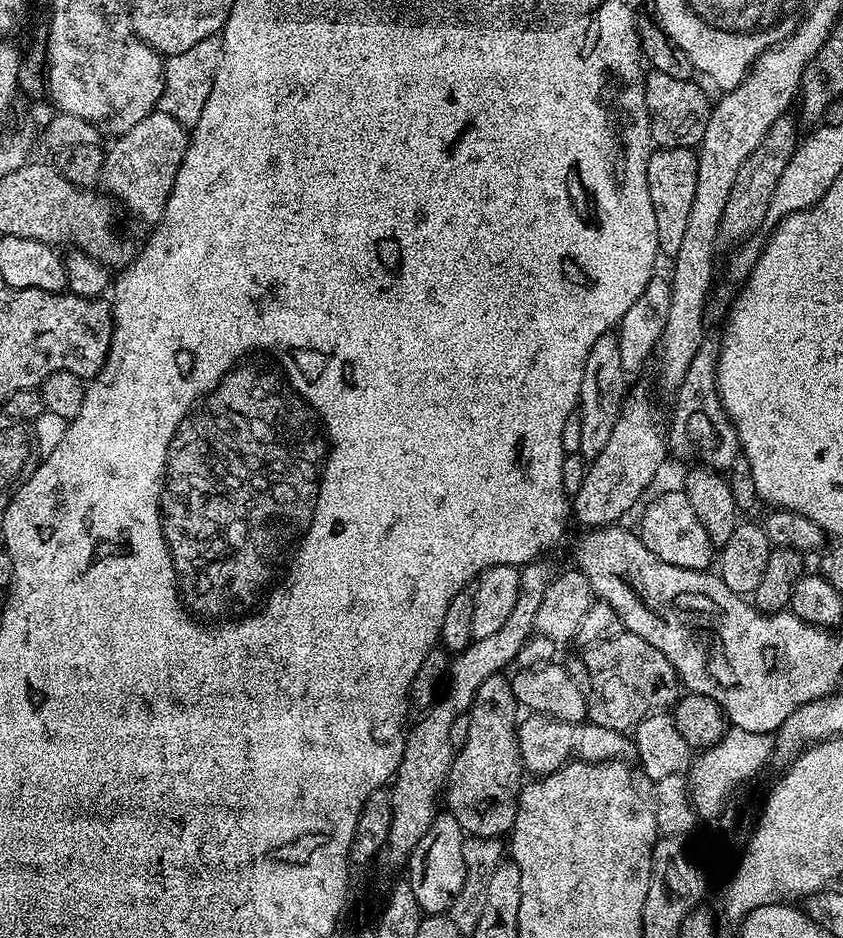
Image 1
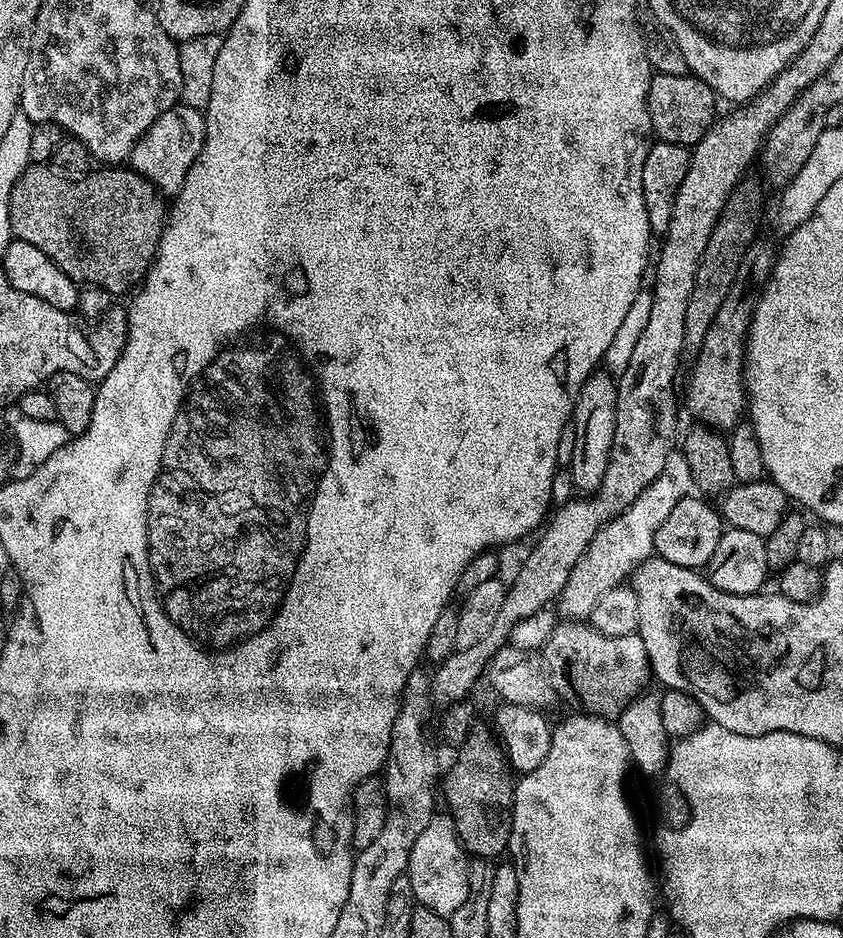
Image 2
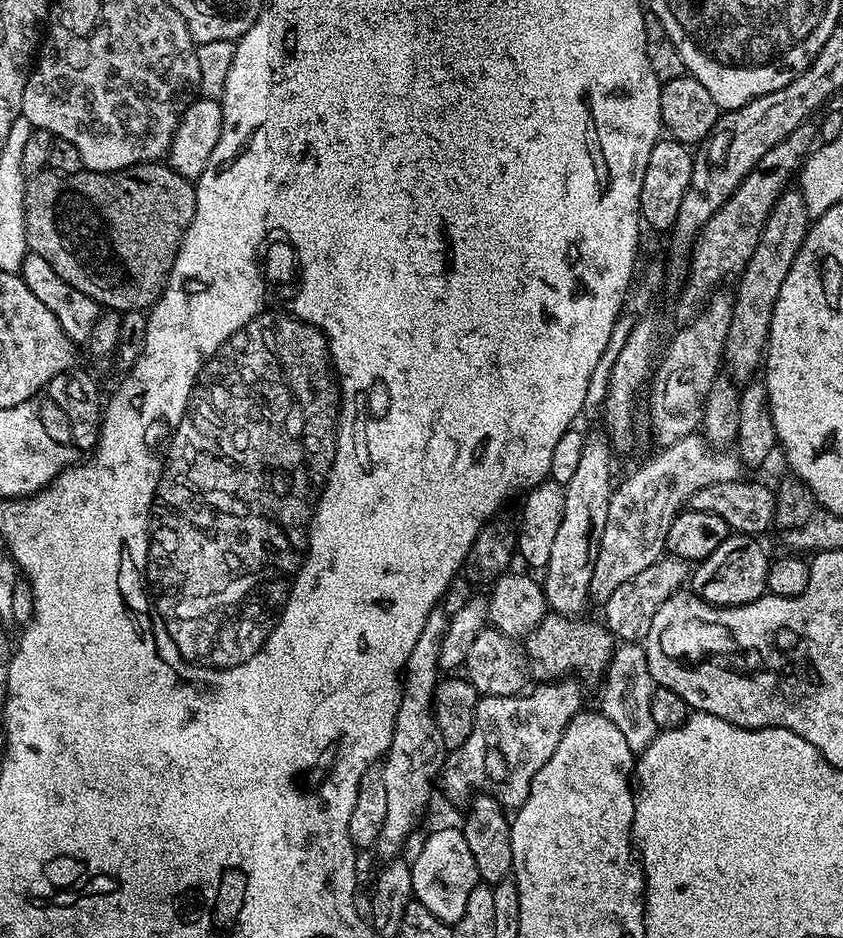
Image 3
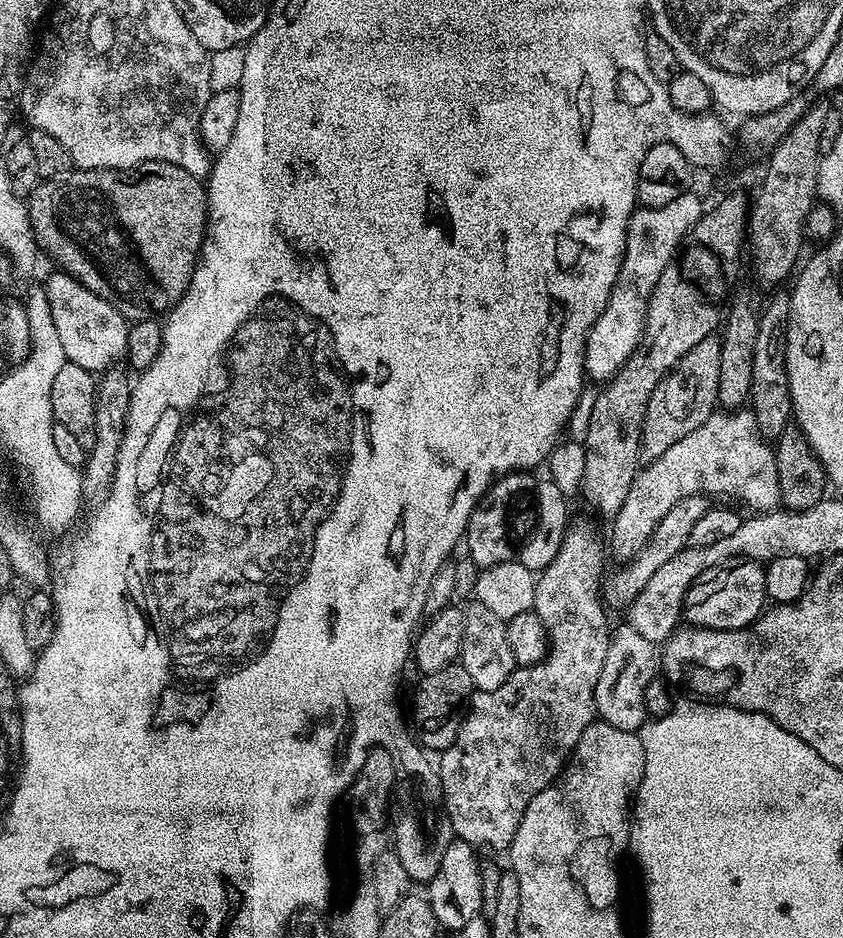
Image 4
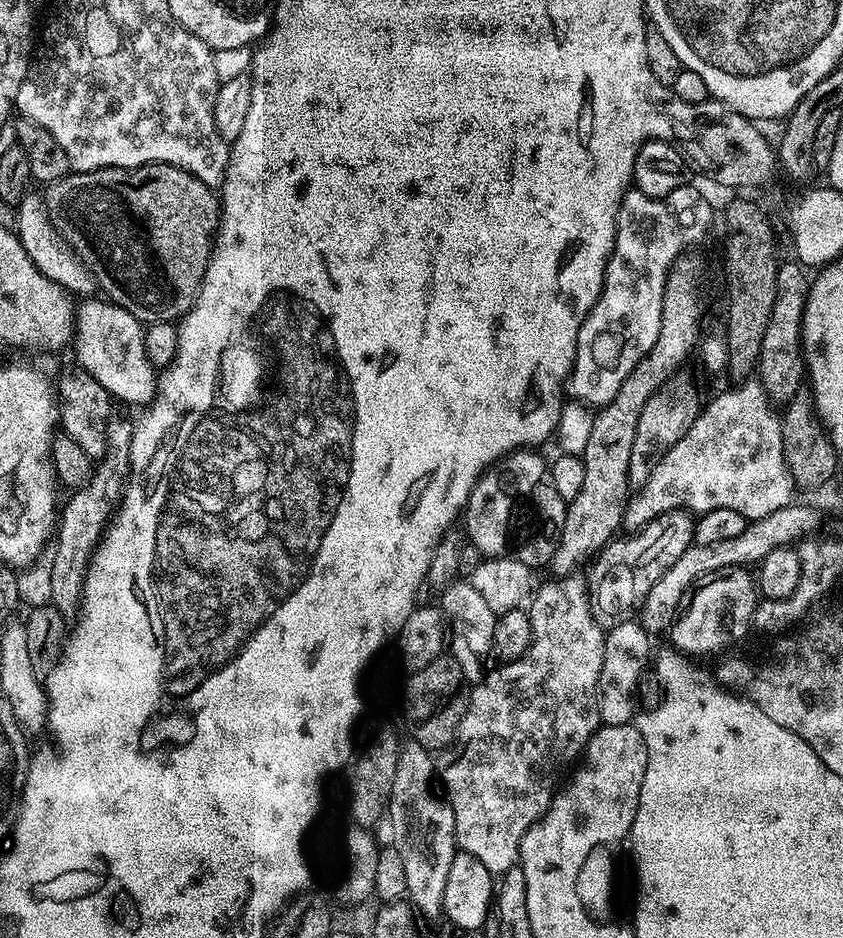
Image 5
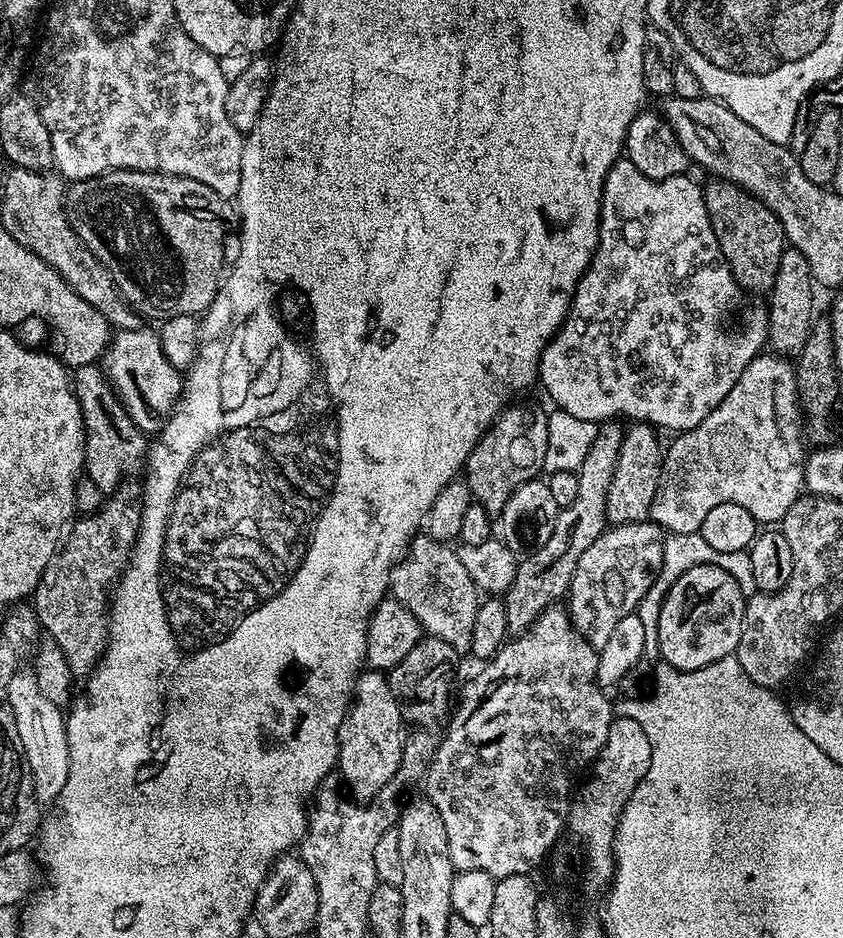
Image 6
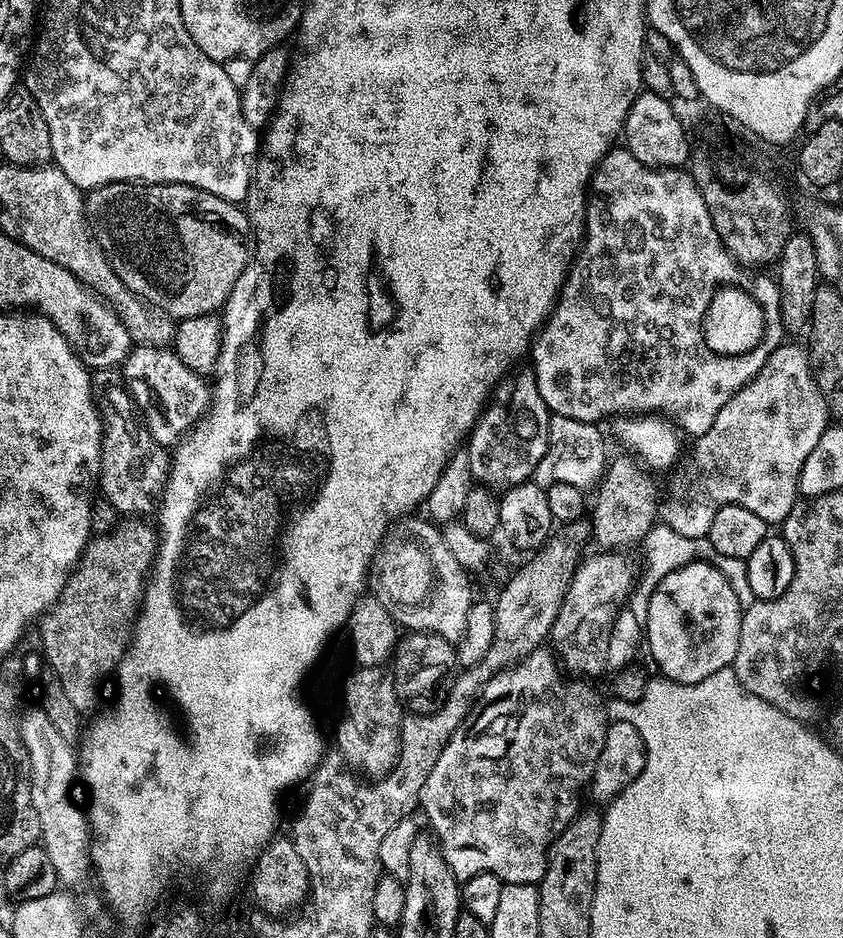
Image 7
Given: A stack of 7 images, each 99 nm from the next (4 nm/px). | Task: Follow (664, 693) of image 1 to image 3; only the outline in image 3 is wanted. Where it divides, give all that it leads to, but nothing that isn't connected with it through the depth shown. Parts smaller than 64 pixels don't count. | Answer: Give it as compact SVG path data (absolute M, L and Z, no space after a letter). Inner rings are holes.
M546 614L523 641L528 658L528 670L531 679L536 682L556 682L575 674L580 676L603 677L607 668L614 637L603 623L591 624L585 618L573 618L559 614Z

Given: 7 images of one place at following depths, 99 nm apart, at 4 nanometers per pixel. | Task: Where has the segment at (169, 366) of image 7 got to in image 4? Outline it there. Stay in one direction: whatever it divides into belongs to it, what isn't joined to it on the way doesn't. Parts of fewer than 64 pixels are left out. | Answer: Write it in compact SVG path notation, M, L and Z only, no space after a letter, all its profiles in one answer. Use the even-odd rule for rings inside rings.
M63 270L55 271L42 285L50 302L50 314L53 315L54 327L58 330L67 363L100 374L103 368L118 363L120 359L123 361L128 355L129 321L113 304L82 286L73 276Z

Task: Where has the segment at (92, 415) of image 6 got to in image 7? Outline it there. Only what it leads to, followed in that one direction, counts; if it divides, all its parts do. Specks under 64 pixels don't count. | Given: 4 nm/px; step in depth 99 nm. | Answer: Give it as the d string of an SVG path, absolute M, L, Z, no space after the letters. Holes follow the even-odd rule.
M116 368L95 369L94 384L97 389L104 388L104 397L102 395L99 397L98 404L106 413L106 451L102 456L102 464L106 469L106 480L108 476L108 489L102 492L103 499L110 501L115 506L117 513L123 514L125 517L147 517L147 512L155 513L157 511L164 494L164 488L168 484L169 449L157 442L150 434L147 424L142 422L137 401L126 391Z

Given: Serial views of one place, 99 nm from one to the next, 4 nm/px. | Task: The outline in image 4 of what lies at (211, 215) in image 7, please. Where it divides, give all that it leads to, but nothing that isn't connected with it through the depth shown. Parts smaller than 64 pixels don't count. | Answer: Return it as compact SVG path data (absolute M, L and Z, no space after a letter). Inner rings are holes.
M148 160L137 168L85 168L72 170L63 178L48 178L33 187L26 203L29 222L32 224L33 234L37 245L46 253L49 252L57 260L59 267L73 276L82 286L86 286L94 294L98 294L106 302L110 302L123 314L129 322L150 320L163 317L172 311L186 294L196 269L196 261L200 258L200 247L204 244L204 234L208 230L208 189L202 183L201 177L182 170L182 166L174 166L170 162Z

